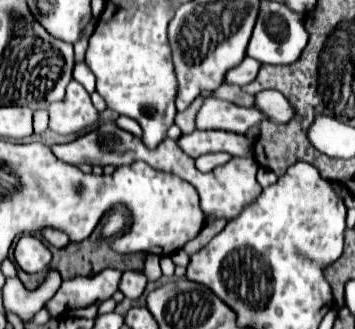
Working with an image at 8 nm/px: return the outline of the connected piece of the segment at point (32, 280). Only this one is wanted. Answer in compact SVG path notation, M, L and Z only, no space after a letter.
M16 264L16 270L18 270L18 278L22 280L22 284L28 288L28 290L34 290L34 288L38 288L40 286L40 282L44 280L44 272L40 274L28 274L28 272L24 272L22 268L18 268L18 264Z

